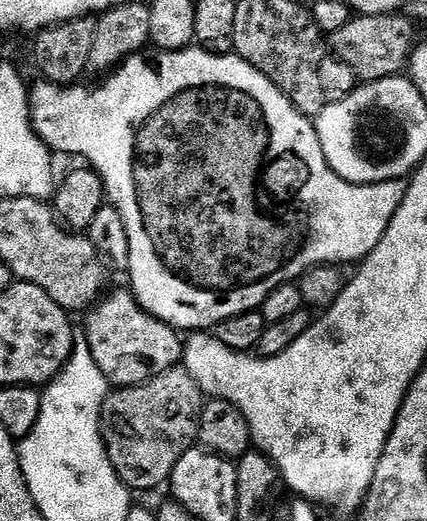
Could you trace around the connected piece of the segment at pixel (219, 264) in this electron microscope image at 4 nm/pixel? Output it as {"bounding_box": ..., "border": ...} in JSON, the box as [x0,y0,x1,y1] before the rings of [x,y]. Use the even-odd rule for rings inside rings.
{"bounding_box":[31,46,407,330],"border":[[[190,46],[180,50],[153,50],[150,56],[145,55],[128,56],[102,79],[105,81],[98,88],[88,88],[85,82],[77,82],[72,86],[58,86],[52,82],[37,85],[34,83],[31,88],[35,127],[41,139],[54,153],[66,152],[69,156],[86,156],[90,160],[86,161],[94,169],[105,174],[117,163],[119,171],[133,172],[133,184],[137,187],[137,208],[141,211],[145,232],[157,251],[147,253],[141,264],[133,262],[127,268],[130,278],[133,279],[131,291],[145,311],[158,316],[178,330],[209,330],[235,314],[260,309],[271,290],[296,281],[311,268],[317,268],[321,264],[349,266],[352,260],[361,262],[373,253],[375,246],[385,237],[391,218],[403,202],[407,187],[404,179],[401,181],[387,178],[378,184],[352,184],[339,178],[339,174],[331,170],[323,154],[316,123],[301,112],[264,72],[236,54],[218,54],[201,46]],[[121,148],[133,148],[133,160],[121,160]]]}

